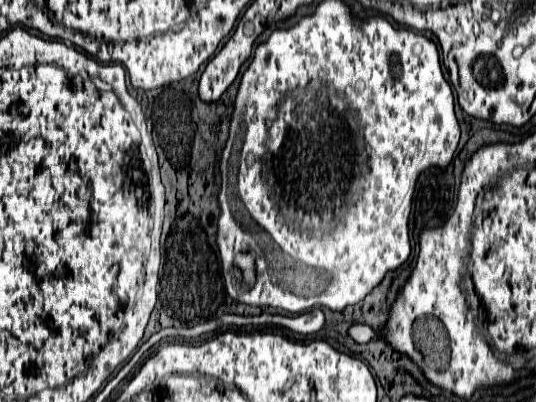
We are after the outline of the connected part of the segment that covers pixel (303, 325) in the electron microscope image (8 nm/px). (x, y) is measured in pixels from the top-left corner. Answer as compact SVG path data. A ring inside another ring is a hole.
M319 308L303 312L299 316L284 316L281 314L269 314L266 312L257 315L257 324L275 324L275 326L285 326L291 332L297 334L315 334L323 328L325 316Z

